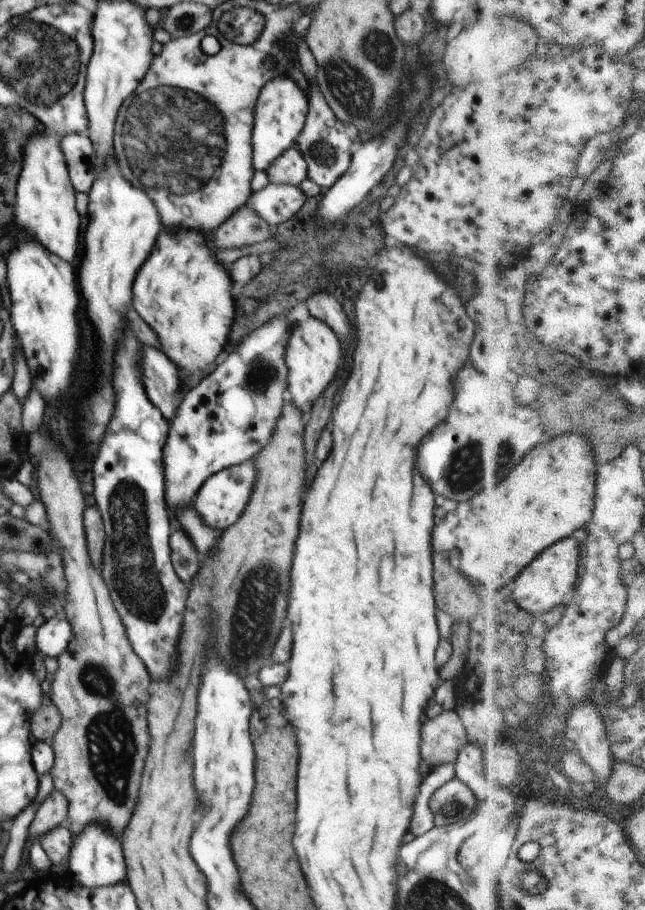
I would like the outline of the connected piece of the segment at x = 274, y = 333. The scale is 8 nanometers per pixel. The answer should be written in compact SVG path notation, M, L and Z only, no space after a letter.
M286 317L270 320L264 328L252 332L218 368L206 376L196 388L188 390L178 414L174 418L174 426L170 422L168 440L164 446L164 480L166 480L166 506L170 512L172 528L180 528L176 520L176 508L192 505L195 494L200 490L205 480L213 474L236 466L256 456L270 440L274 432L278 416L284 404L284 388L286 388L286 363L284 362L284 348L289 332L294 324L288 323Z

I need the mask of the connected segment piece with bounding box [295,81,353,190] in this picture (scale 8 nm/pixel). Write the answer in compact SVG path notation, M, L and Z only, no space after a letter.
M310 81L308 84L309 109L304 126L296 137L295 146L307 162L307 178L318 184L322 190L327 190L349 169L353 155L350 151L352 141L345 133L346 124L328 106L317 81Z

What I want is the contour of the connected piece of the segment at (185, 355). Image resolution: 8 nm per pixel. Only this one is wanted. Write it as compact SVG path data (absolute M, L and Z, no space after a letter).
M182 228L162 230L154 252L136 276L132 302L136 312L140 312L156 332L164 354L180 368L184 384L192 382L194 374L214 364L226 346L234 318L230 290L232 282L228 272L214 260L214 252L206 246L200 232Z

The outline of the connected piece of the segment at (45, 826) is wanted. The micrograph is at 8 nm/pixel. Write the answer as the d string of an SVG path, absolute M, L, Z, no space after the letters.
M53 789L35 812L29 826L29 834L38 838L52 828L65 824L67 820L67 798L62 791Z

